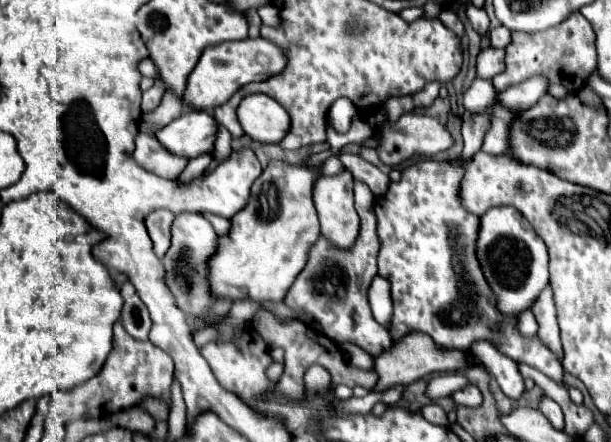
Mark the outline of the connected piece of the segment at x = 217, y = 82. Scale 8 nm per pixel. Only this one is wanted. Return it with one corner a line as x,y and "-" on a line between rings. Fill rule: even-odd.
241,39
241,41
227,41
215,47
207,47
199,57
195,69
187,79
187,87
183,93
183,105
187,111
213,111
215,107
229,101
229,97
243,85
253,81
269,79
271,75
283,71
285,55
279,53
279,47
269,43
267,39

